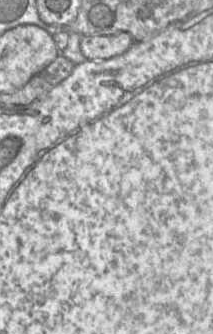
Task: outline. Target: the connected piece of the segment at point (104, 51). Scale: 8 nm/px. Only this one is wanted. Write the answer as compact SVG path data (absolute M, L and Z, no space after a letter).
M126 32L111 35L82 35L80 49L87 60L109 59L123 54L134 39Z

